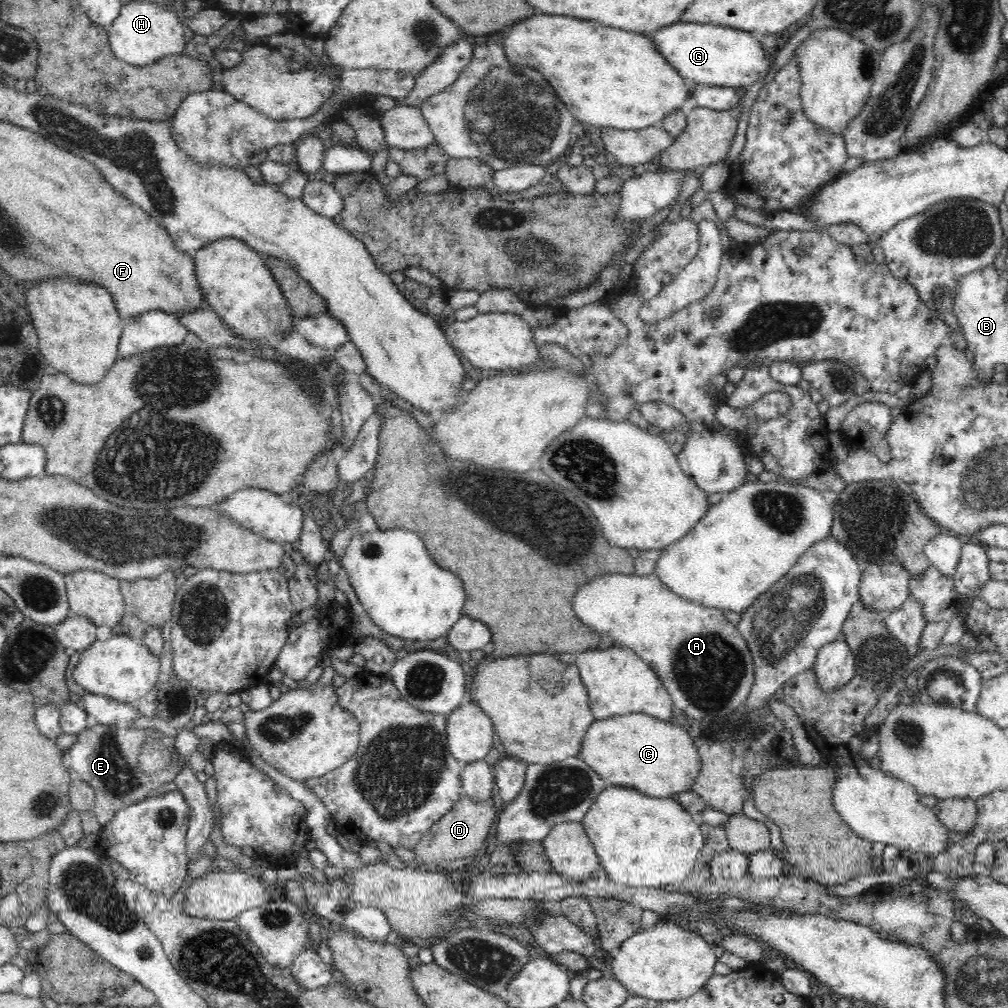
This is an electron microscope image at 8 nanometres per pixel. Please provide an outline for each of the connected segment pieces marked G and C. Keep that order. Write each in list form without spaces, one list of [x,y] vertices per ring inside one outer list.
[[[676,22],[648,35],[656,51],[684,79],[684,85],[692,88],[690,98],[697,101],[698,107],[731,111],[739,104],[739,97],[734,88],[751,86],[770,70],[772,60],[766,57],[758,35],[754,33],[720,25]]]
[[[624,714],[608,719],[595,720],[588,726],[578,757],[588,763],[608,786],[634,789],[652,798],[666,798],[690,790],[696,774],[700,774],[700,755],[688,731],[666,721],[648,717],[646,714]]]

